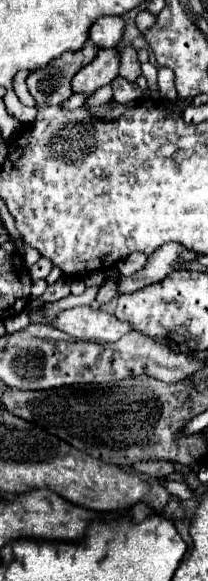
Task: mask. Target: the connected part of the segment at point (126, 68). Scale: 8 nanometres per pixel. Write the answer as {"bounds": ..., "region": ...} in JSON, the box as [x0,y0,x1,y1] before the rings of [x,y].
{"bounds":[117,44,141,84],"region":[[[119,44],[117,46],[119,54],[121,54],[121,66],[119,66],[119,76],[127,78],[129,82],[135,84],[137,76],[141,74],[141,64],[137,60],[137,52],[133,50],[131,44]]]}

